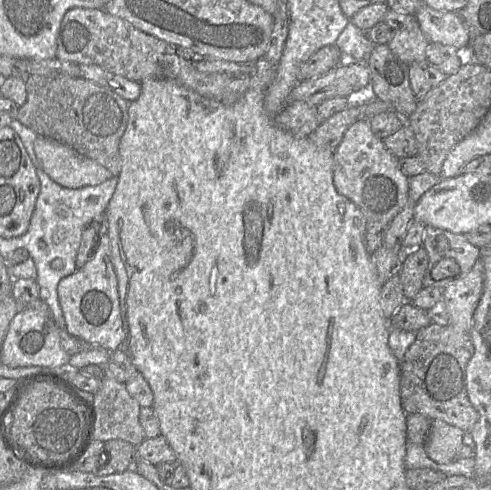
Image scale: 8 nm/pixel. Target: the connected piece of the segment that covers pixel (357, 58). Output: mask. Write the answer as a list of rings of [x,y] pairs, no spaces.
[[[351,22],[348,23],[339,35],[336,45],[342,52],[344,60],[364,63],[366,63],[375,46],[375,44],[368,39],[365,31]]]

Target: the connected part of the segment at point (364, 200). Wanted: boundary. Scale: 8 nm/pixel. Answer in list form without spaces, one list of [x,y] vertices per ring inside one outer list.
[[[359,120],[345,132],[334,151],[334,185],[352,201],[368,221],[389,223],[408,201],[409,180],[402,173],[398,159],[371,130],[369,120]]]

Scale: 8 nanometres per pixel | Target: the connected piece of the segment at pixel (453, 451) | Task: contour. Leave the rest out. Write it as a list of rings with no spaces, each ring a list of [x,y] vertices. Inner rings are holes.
[[[431,420],[428,439],[424,445],[428,457],[438,464],[448,464],[456,460],[462,446],[464,432],[442,420]]]

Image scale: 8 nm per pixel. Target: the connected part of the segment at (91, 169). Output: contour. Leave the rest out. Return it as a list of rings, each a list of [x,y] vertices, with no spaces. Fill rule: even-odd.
[[[37,136],[34,150],[42,169],[66,188],[94,186],[113,176],[98,162],[54,139]]]

